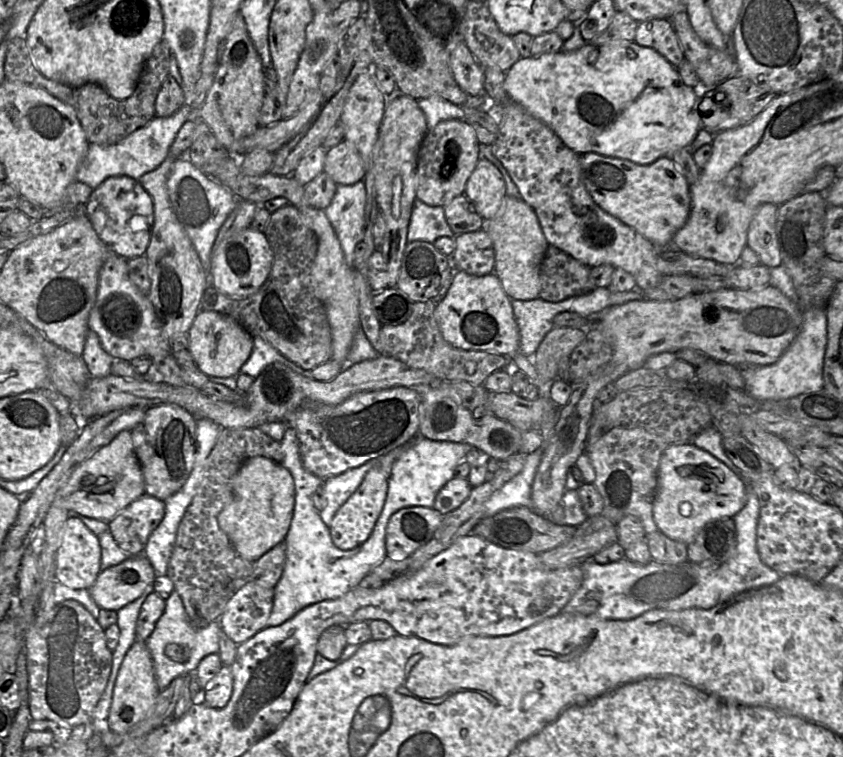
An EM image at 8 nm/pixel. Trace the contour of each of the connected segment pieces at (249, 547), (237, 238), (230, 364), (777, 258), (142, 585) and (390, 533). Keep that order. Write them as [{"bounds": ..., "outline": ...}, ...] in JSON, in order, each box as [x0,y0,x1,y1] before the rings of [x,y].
[{"bounds":[218,456,294,562],"outline":[[[256,456],[247,459],[233,481],[232,501],[218,515],[218,525],[227,535],[237,555],[255,562],[276,545],[283,543],[293,518],[294,480],[281,464]]]},{"bounds":[211,227,273,298],"outline":[[[250,227],[224,239],[211,255],[211,285],[231,298],[246,298],[266,281],[273,263],[273,252],[263,234]]]},{"bounds":[188,310,253,378],"outline":[[[200,310],[188,331],[193,360],[208,377],[226,378],[237,374],[253,349],[253,337],[233,318],[215,312]]]},{"bounds":[747,203,782,268],"outline":[[[773,203],[762,204],[753,215],[748,228],[747,246],[757,253],[760,264],[768,268],[782,263],[776,233],[778,208]]]},{"bounds":[88,554,155,611],"outline":[[[144,554],[133,555],[118,565],[101,570],[94,584],[88,589],[100,609],[118,611],[142,595],[148,585],[153,585],[155,571]]]},{"bounds":[386,506,442,561],"outline":[[[419,506],[395,512],[386,528],[387,556],[395,561],[410,557],[432,539],[442,517],[433,508]]]}]

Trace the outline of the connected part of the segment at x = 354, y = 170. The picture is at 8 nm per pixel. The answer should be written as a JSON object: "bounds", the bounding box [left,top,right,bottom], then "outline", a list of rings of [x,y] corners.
{"bounds":[324,140,365,185],"outline":[[[344,140],[337,146],[327,150],[324,172],[337,185],[353,185],[365,176],[364,162],[355,145]]]}

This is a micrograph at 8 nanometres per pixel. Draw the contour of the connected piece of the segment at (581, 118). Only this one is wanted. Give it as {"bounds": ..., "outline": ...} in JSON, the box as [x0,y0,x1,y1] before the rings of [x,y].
{"bounds":[504,40,702,164],"outline":[[[614,40],[595,46],[585,43],[580,49],[572,52],[559,51],[544,53],[539,56],[520,57],[517,62],[505,73],[504,89],[512,101],[525,108],[532,116],[541,120],[574,152],[582,155],[595,152],[603,156],[621,158],[636,164],[650,164],[660,157],[669,157],[674,151],[688,148],[702,128],[701,116],[697,109],[699,96],[694,88],[683,83],[678,69],[670,64],[661,54],[650,47],[638,45],[635,41]]]}

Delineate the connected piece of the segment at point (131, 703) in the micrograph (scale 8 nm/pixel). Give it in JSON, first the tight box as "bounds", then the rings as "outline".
{"bounds":[108,640,159,734],"outline":[[[136,640],[126,653],[116,677],[108,716],[109,729],[118,734],[129,731],[147,716],[159,691],[146,641]]]}

